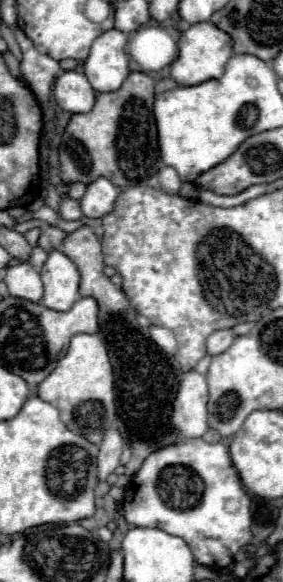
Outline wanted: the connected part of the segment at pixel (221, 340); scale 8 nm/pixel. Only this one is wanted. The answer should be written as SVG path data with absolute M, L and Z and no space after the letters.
M222 329L222 331L214 331L208 341L206 341L206 349L208 349L208 355L220 355L224 353L234 341L234 335L230 329Z

